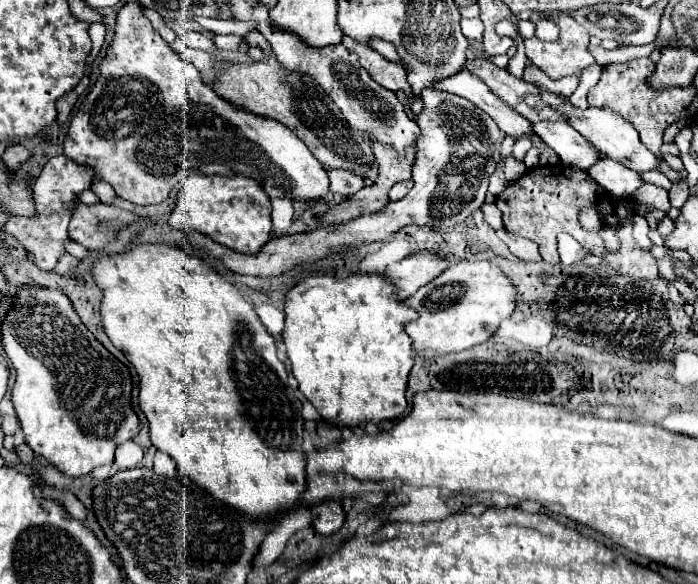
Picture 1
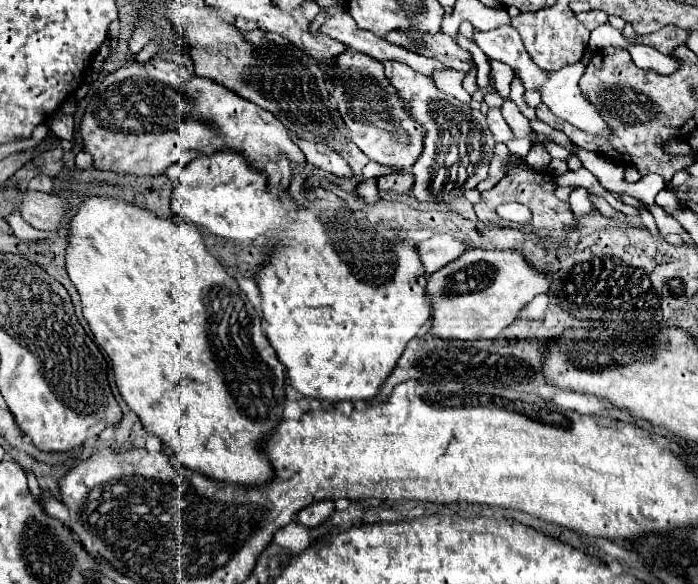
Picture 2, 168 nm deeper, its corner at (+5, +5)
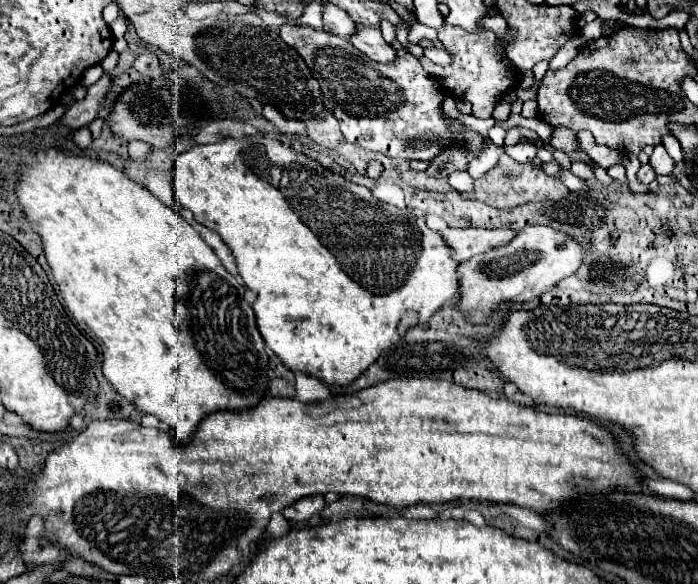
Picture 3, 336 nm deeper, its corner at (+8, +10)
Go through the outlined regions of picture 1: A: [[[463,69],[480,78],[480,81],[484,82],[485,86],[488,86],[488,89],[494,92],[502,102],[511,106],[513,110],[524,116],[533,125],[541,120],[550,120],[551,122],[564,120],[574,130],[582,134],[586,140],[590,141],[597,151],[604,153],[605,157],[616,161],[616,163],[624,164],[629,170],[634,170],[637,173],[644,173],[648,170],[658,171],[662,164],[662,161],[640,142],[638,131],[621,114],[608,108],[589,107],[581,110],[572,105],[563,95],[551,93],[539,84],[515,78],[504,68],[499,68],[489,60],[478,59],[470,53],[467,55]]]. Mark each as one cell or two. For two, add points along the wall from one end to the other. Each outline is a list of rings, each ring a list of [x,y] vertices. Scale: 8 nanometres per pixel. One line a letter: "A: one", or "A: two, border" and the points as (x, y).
A: two, border (537, 84), (541, 99), (550, 106), (553, 106), (567, 121)

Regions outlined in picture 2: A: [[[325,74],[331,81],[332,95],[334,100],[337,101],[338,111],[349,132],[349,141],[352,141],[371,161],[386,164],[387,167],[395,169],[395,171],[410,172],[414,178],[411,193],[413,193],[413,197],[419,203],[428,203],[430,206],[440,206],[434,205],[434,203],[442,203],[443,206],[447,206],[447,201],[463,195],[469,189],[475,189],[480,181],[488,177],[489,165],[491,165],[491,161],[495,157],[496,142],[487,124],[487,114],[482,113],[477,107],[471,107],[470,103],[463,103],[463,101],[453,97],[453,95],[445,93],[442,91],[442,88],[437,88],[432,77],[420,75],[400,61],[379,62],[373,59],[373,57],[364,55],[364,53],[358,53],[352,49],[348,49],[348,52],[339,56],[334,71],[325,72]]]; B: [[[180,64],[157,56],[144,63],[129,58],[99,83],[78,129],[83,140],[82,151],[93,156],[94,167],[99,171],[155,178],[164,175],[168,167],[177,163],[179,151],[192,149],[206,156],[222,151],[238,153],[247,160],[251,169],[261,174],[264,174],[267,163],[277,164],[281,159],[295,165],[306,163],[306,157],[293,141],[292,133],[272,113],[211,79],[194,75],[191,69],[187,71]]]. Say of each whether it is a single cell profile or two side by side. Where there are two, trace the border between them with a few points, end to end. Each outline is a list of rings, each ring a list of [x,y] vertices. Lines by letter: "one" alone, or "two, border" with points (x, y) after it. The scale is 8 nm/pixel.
A: two, border (382, 62), (386, 78), (407, 106), (407, 114), (423, 130), (422, 148), (410, 171)
B: one

